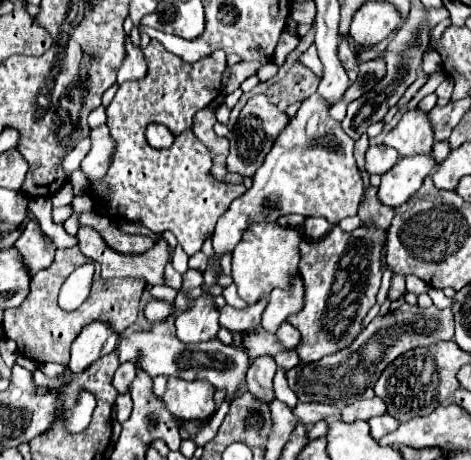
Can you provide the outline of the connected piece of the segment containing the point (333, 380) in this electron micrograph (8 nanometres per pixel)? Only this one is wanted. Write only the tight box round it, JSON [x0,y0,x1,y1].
[299,302,453,410]

